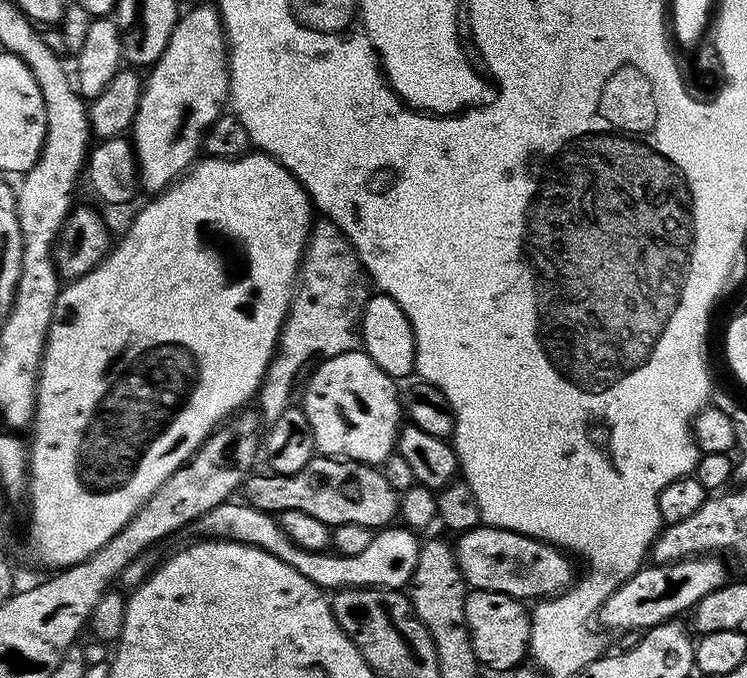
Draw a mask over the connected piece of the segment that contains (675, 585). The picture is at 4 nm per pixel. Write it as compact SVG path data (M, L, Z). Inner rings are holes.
M693 554L684 560L675 560L673 564L652 562L642 566L629 580L619 584L610 598L606 598L599 610L598 620L622 633L632 628L647 630L667 620L683 617L683 612L691 613L696 604L706 598L706 594L729 583L730 576L724 560L725 557L720 554Z

